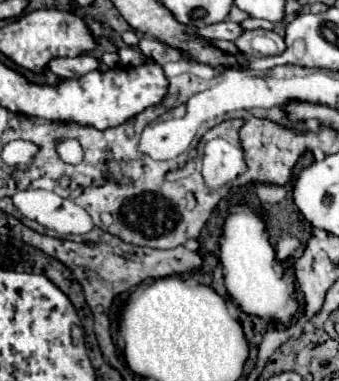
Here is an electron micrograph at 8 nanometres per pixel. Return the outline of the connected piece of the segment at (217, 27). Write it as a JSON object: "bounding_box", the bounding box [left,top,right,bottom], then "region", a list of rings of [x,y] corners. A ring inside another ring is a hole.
{"bounding_box":[197,20,245,42],"region":[[[223,20],[219,24],[211,24],[211,26],[197,30],[197,34],[207,40],[231,40],[231,42],[235,42],[235,38],[239,38],[239,34],[243,34],[243,32],[245,30],[239,24],[229,22],[229,20]]]}

